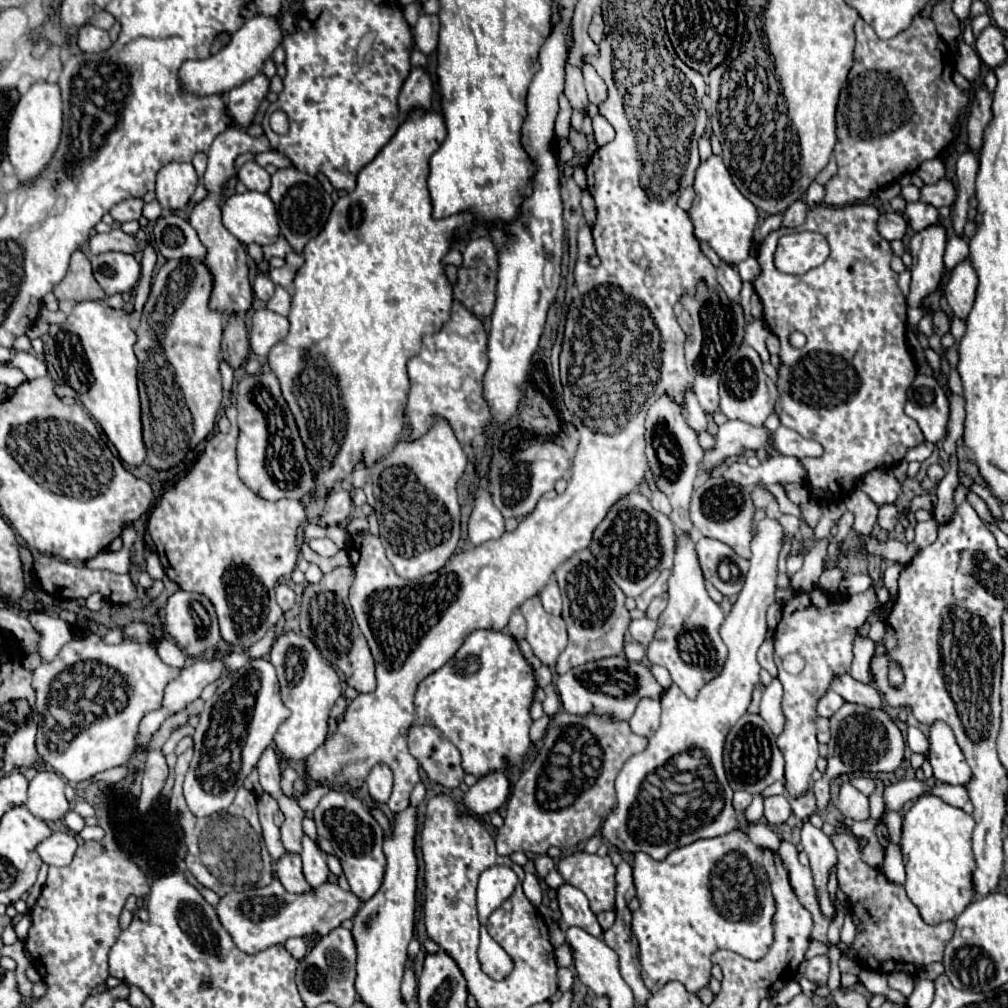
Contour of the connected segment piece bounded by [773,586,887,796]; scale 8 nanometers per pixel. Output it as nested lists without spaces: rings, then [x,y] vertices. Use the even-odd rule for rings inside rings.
[[[871,586],[867,592],[853,594],[847,598],[835,598],[821,588],[811,592],[795,592],[793,598],[783,604],[783,618],[775,630],[775,664],[779,668],[777,678],[783,684],[783,714],[785,730],[777,738],[777,746],[785,758],[785,786],[791,796],[799,796],[811,788],[811,774],[819,758],[819,744],[815,738],[815,706],[829,690],[831,680],[837,674],[847,674],[853,662],[853,640],[859,636],[859,628],[867,622],[871,614],[887,612],[877,600],[877,590]],[[787,654],[799,654],[805,660],[805,668],[799,674],[789,674],[783,670],[781,662]]]

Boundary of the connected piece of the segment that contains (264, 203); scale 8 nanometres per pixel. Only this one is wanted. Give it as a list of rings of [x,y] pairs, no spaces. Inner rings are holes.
[[[249,190],[227,198],[223,204],[223,224],[243,244],[267,246],[279,238],[275,204],[261,192]]]

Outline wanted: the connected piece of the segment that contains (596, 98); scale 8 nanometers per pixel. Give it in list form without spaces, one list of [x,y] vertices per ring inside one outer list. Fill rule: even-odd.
[[[591,64],[583,66],[583,78],[585,78],[585,90],[589,96],[589,102],[599,106],[607,98],[607,86],[605,86],[603,78],[593,70]]]

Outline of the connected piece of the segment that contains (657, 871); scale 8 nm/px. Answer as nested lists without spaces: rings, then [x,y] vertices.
[[[739,830],[677,848],[663,862],[637,852],[633,880],[641,904],[633,912],[633,934],[641,948],[641,978],[651,992],[661,990],[671,980],[685,984],[689,992],[705,988],[711,978],[711,954],[725,946],[723,942],[773,942],[773,914],[767,922],[763,918],[767,888],[761,876],[761,848]]]

